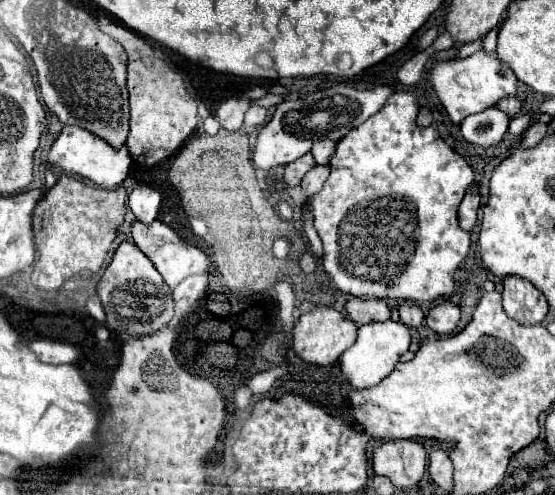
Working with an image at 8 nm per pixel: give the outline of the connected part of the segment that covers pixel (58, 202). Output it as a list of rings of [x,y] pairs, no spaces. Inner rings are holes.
[[[62,175],[38,201],[32,213],[34,245],[38,257],[32,265],[32,283],[40,289],[60,289],[62,283],[80,271],[96,273],[124,221],[126,187],[96,189],[80,179]]]

